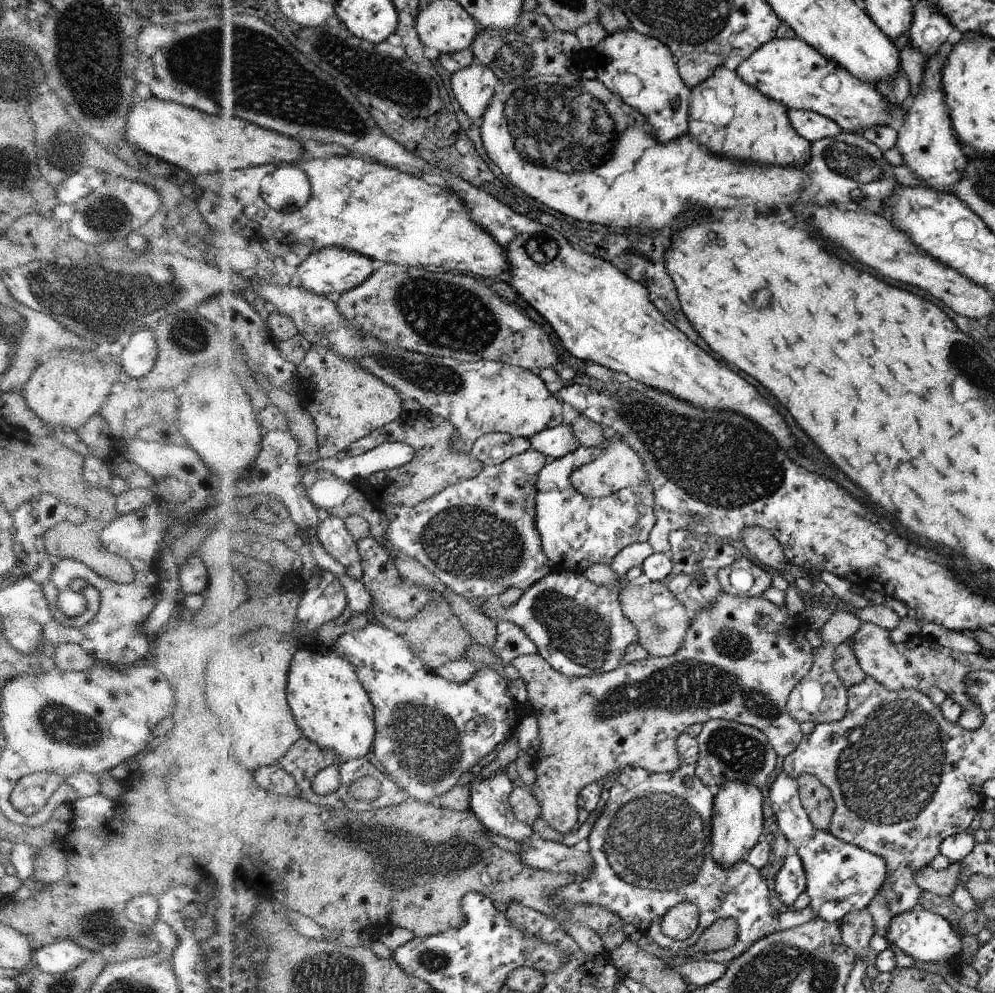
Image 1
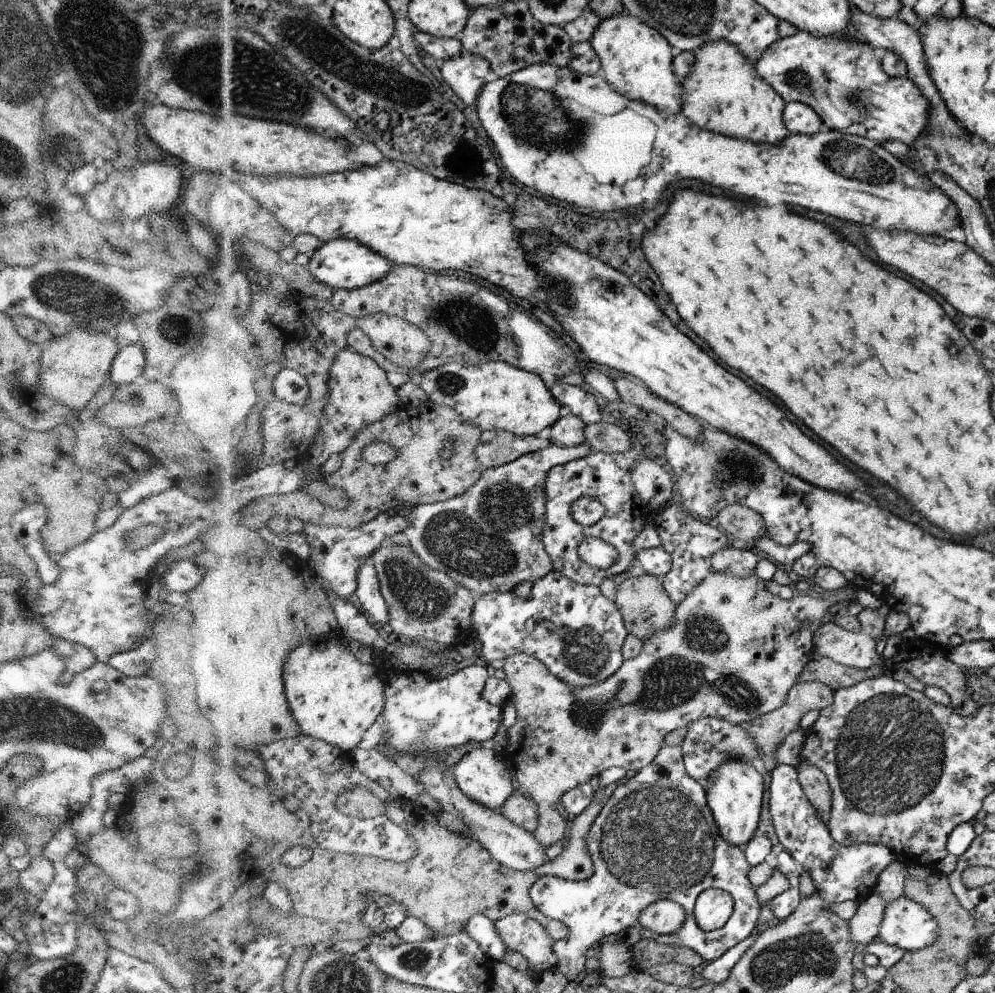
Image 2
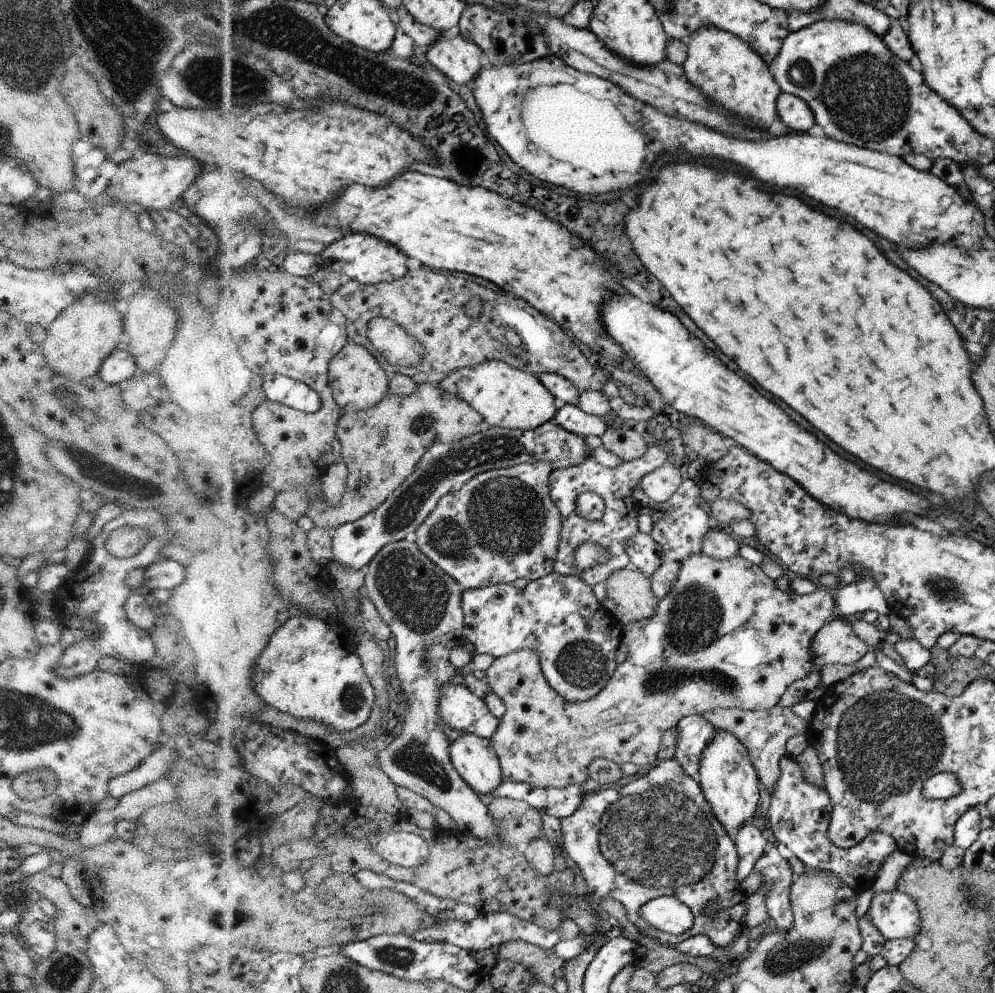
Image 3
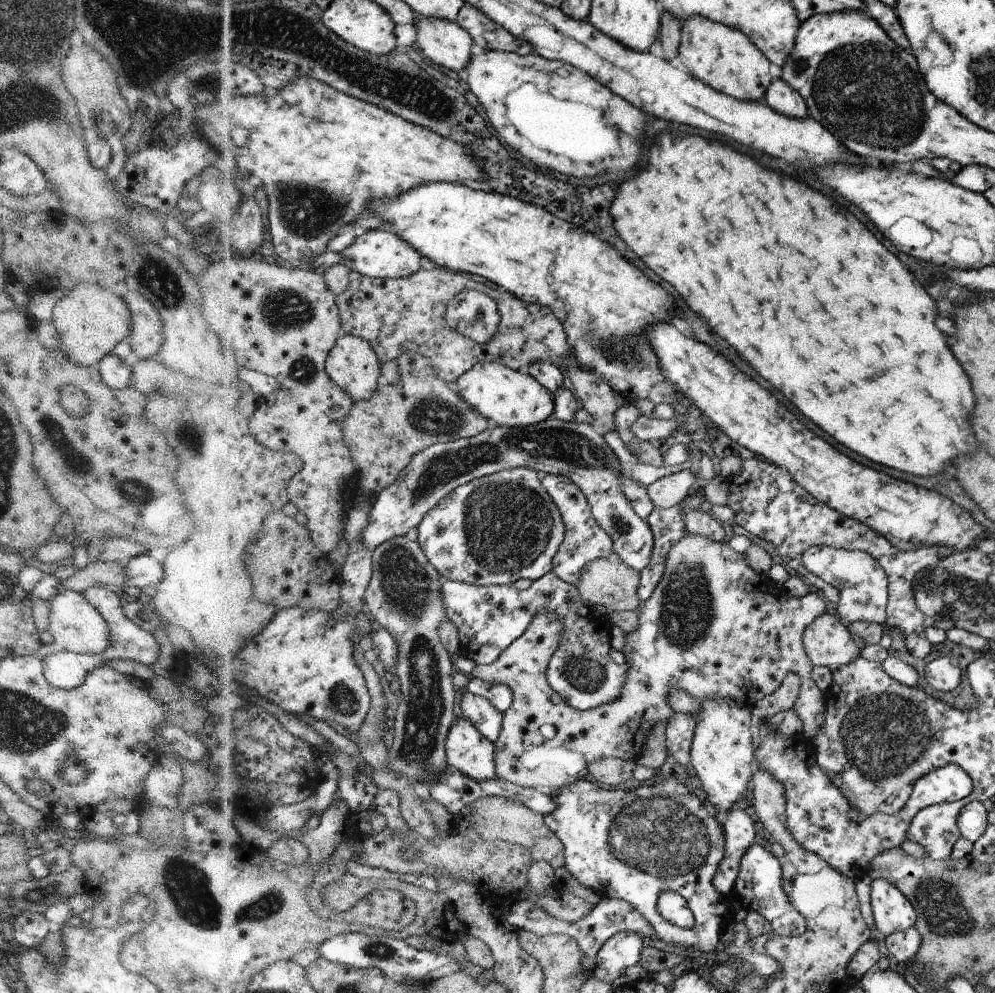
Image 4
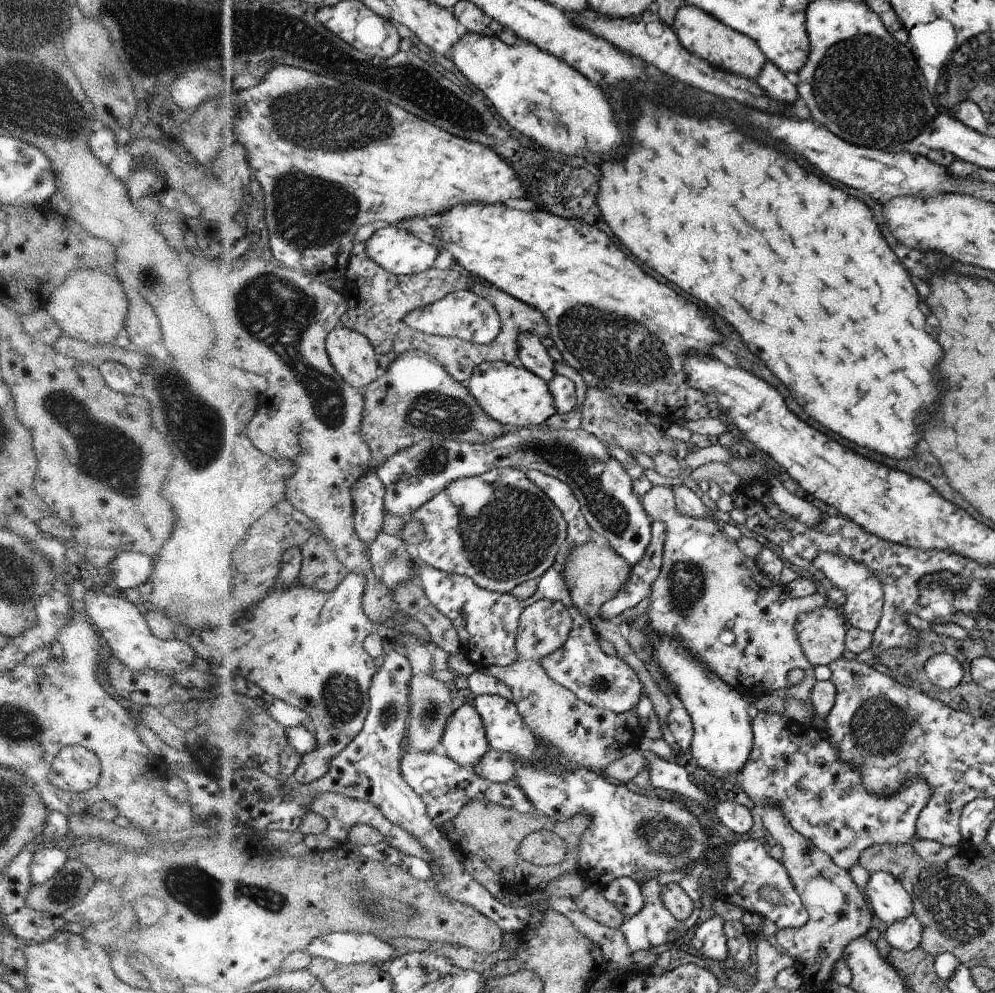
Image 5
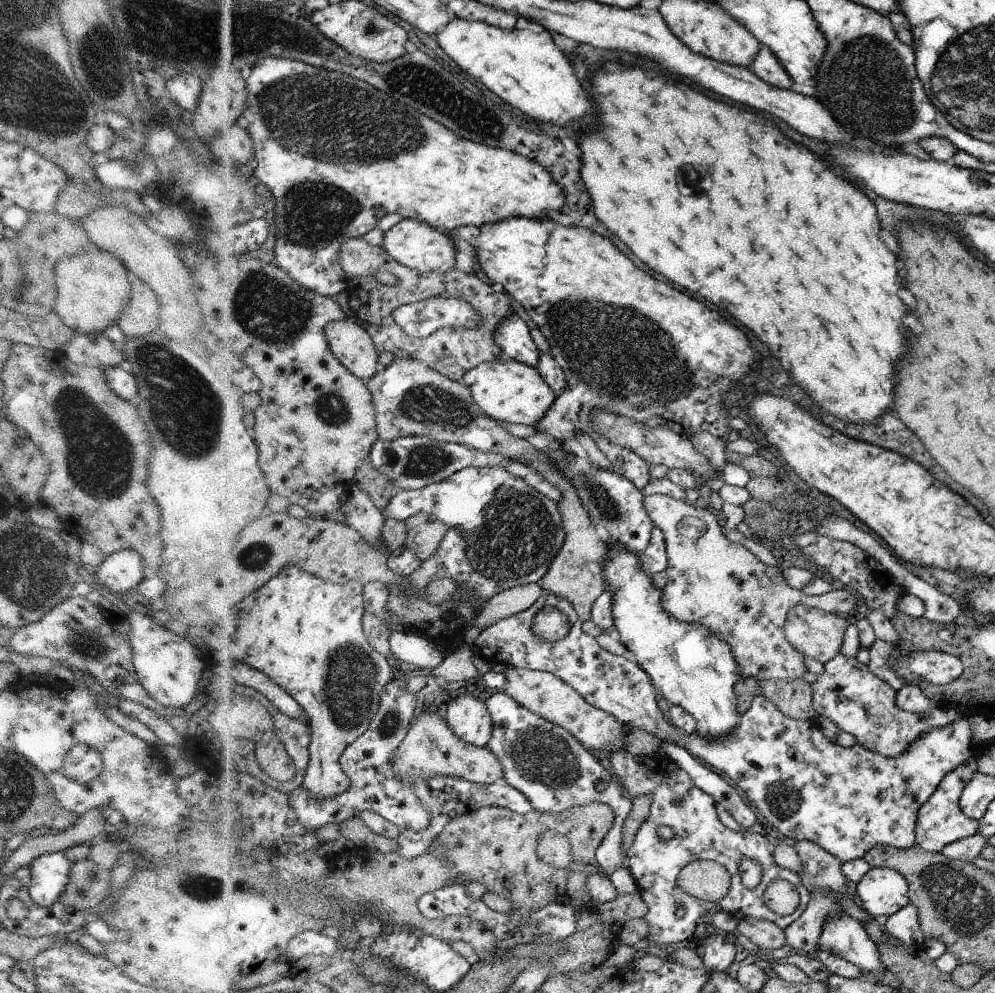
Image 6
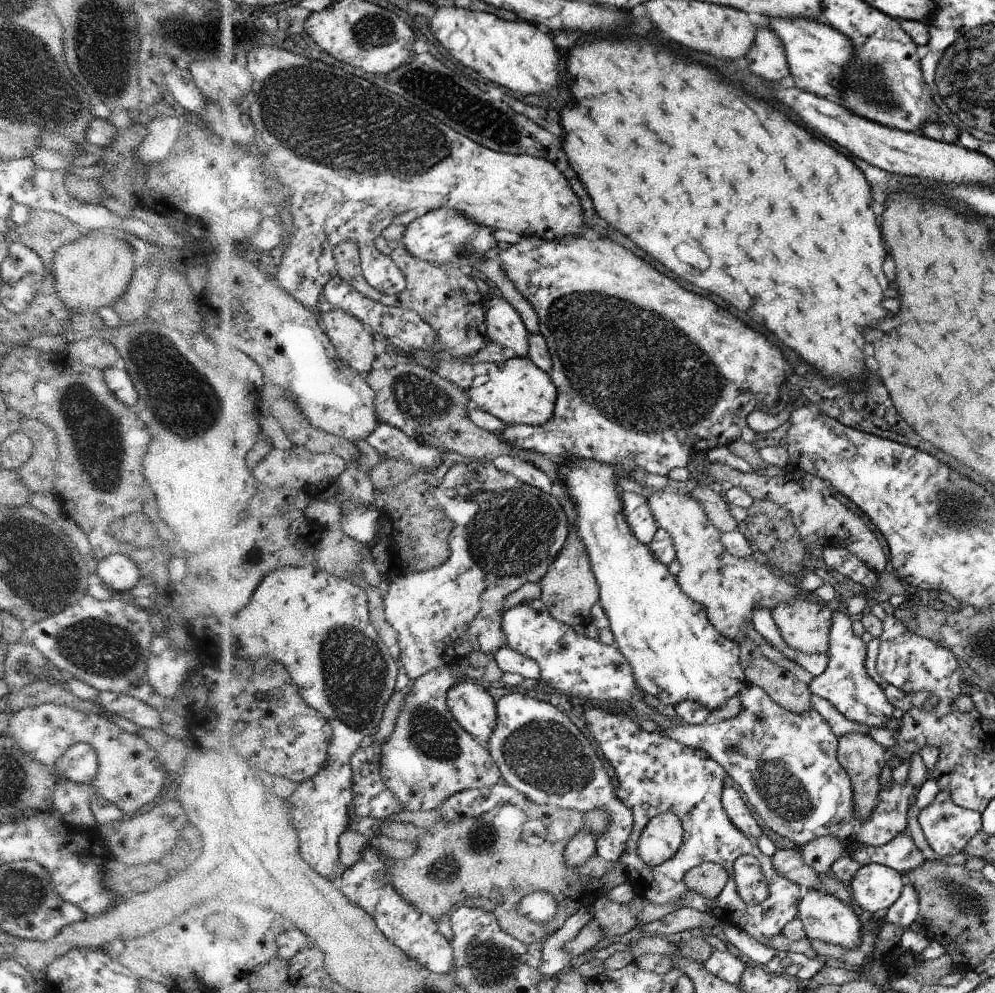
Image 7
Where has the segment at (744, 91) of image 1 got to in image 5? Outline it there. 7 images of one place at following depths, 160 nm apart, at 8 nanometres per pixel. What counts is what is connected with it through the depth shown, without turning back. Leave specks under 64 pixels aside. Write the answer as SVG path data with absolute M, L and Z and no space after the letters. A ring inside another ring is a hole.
M688 3L681 6L676 11L671 26L677 34L680 44L683 44L687 51L722 70L756 80L768 60L753 38L742 34L741 31L734 30L721 19L714 18L714 15L697 6Z

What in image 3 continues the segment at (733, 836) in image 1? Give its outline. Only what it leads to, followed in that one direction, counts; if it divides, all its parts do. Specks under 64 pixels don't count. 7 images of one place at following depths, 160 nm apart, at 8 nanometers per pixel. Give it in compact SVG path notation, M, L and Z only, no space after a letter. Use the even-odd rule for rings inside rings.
M722 729L716 730L716 736L702 754L699 772L702 790L722 826L731 833L742 828L746 821L750 821L750 816L754 816L758 808L759 776L752 763L745 743L737 735Z

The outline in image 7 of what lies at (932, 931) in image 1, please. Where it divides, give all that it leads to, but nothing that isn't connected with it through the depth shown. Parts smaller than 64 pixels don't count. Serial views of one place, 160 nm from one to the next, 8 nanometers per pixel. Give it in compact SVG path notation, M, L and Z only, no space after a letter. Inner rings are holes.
M862 863L849 885L854 903L869 913L888 909L901 896L903 888L902 874L882 863Z

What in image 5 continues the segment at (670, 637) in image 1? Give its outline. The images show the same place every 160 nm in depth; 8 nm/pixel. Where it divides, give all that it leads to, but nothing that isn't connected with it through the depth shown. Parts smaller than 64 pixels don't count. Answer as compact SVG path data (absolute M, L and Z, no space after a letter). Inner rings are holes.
M596 540L578 545L576 549L572 550L572 556L567 556L565 567L560 569L570 594L572 594L574 606L589 619L600 612L610 597L617 596L617 590L625 585L632 572L632 568L617 551L608 544L598 544Z

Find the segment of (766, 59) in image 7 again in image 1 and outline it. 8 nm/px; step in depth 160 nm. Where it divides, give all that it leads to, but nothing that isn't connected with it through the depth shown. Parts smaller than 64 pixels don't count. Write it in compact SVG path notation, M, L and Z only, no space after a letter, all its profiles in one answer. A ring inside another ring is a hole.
M804 109L790 110L789 119L794 130L811 143L815 140L835 137L842 131L831 118Z

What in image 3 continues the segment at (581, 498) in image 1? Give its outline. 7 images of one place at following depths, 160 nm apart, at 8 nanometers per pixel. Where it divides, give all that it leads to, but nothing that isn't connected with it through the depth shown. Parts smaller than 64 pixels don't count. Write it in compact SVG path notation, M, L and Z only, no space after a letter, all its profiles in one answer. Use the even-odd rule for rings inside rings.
M649 446L644 457L625 461L617 467L605 467L602 463L588 457L577 467L561 465L554 468L552 476L549 477L549 493L552 495L552 500L556 503L558 510L561 511L562 522L564 522L561 528L560 548L557 550L556 563L553 566L554 572L560 573L564 576L580 576L584 582L589 583L589 585L593 587L595 584L598 584L598 582L606 582L606 580L608 580L614 572L624 569L626 565L629 565L631 560L629 559L629 554L626 552L626 546L628 546L630 538L634 538L640 530L641 520L636 520L636 514L644 514L644 512L634 512L636 509L641 511L644 510L643 507L632 498L632 488L634 488L634 484L638 484L640 482L641 478L645 474L652 472L653 469L661 467L664 463L670 462L672 459L673 457L671 457L670 454L660 449L658 446ZM584 492L596 492L598 496L602 497L606 506L606 510L602 518L595 521L589 521L576 514L576 511L574 511L576 510L576 498L578 498L580 494L584 494ZM586 541L590 541L604 547L611 557L607 560L606 564L594 565L592 568L586 569L585 571L582 571L581 574L578 574L575 563L576 549L577 546L580 546L580 544L585 543Z

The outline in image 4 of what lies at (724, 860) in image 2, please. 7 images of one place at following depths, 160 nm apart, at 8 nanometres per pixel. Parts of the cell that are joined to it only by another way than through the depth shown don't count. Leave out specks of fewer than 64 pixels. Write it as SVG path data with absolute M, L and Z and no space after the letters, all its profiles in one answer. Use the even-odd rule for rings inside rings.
M670 771L655 780L651 786L640 785L633 791L625 792L623 790L607 790L602 789L596 782L590 782L584 778L574 781L572 785L566 785L554 795L550 795L555 802L555 807L546 815L546 826L557 834L557 837L565 845L565 866L573 877L581 882L585 887L590 887L600 897L620 897L632 903L637 911L651 924L658 939L662 939L673 945L680 945L688 949L701 951L704 956L715 957L718 954L718 945L725 937L725 932L732 919L732 913L726 907L726 894L718 892L714 886L714 878L718 873L718 868L724 860L725 850L725 830L722 822L718 822L718 812L709 807L708 798L698 798L698 794L694 794L694 790L690 790L690 786L686 786L686 782L678 782L676 778L670 778ZM663 890L673 890L679 892L682 897L688 901L688 906L693 912L695 923L690 932L678 932L671 922L661 918L660 911L657 909L657 900Z

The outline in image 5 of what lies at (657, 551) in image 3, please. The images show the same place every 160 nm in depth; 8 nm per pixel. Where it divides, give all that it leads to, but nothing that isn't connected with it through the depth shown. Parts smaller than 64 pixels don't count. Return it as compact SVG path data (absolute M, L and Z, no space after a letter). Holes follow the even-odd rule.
M544 422L516 428L484 443L430 438L393 454L376 472L387 486L387 510L410 520L418 509L464 477L477 477L492 469L508 467L539 470L559 478L572 488L589 528L604 536L632 567L644 558L651 544L652 518L633 489L633 477L610 455L609 447L582 428L555 430Z

